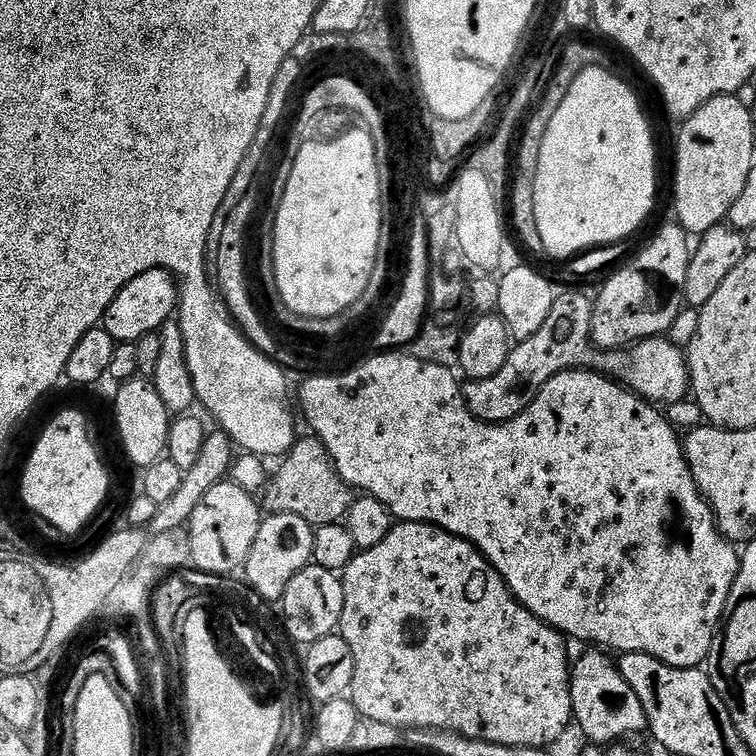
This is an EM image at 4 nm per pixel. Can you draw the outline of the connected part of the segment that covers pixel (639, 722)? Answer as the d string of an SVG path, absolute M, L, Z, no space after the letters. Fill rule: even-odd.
M588 651L592 652L577 660L575 657L570 668L572 714L576 725L584 732L585 741L612 746L627 741L627 736L636 736L640 731L643 733L648 727L646 710L642 710L642 702L638 702L638 694L634 694L630 682L622 678L617 661L603 651Z

